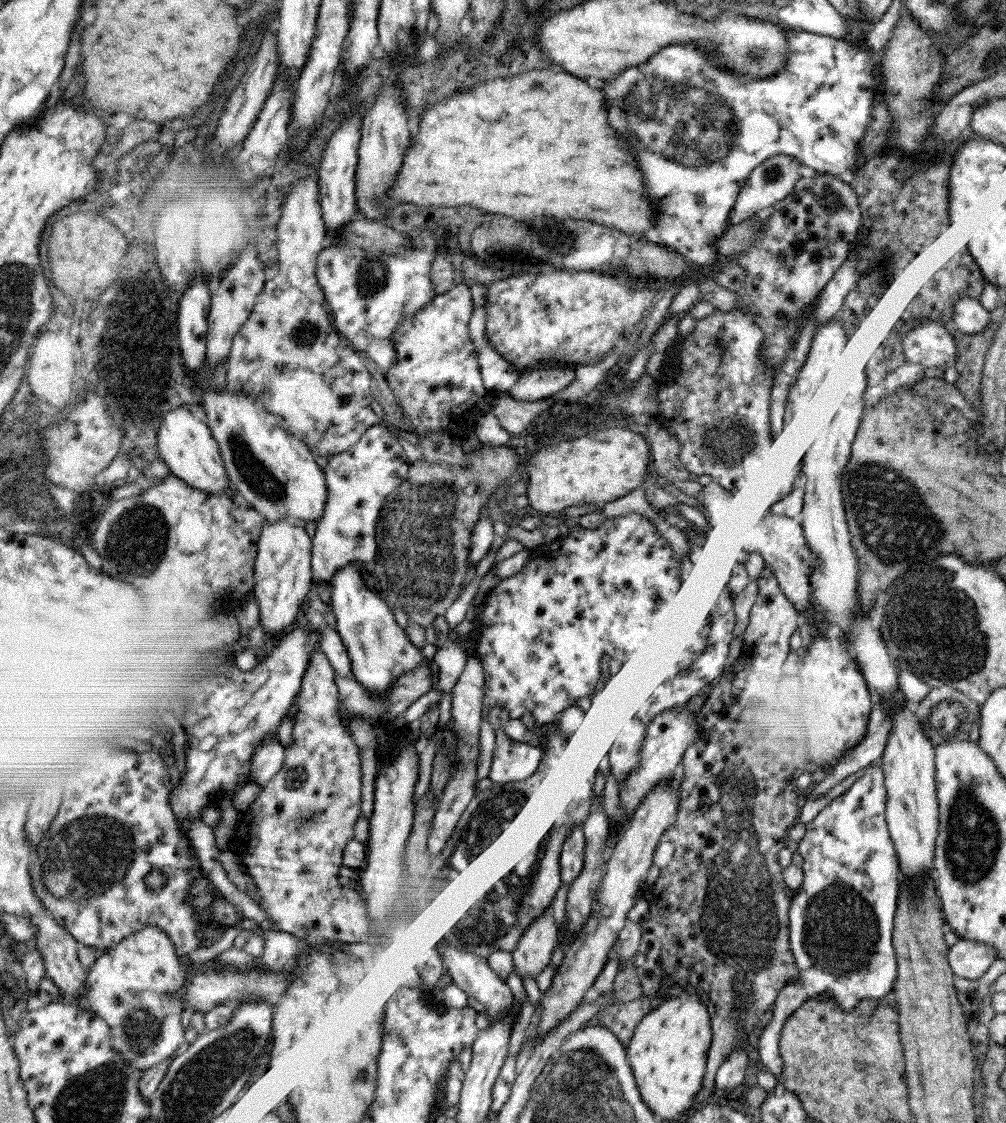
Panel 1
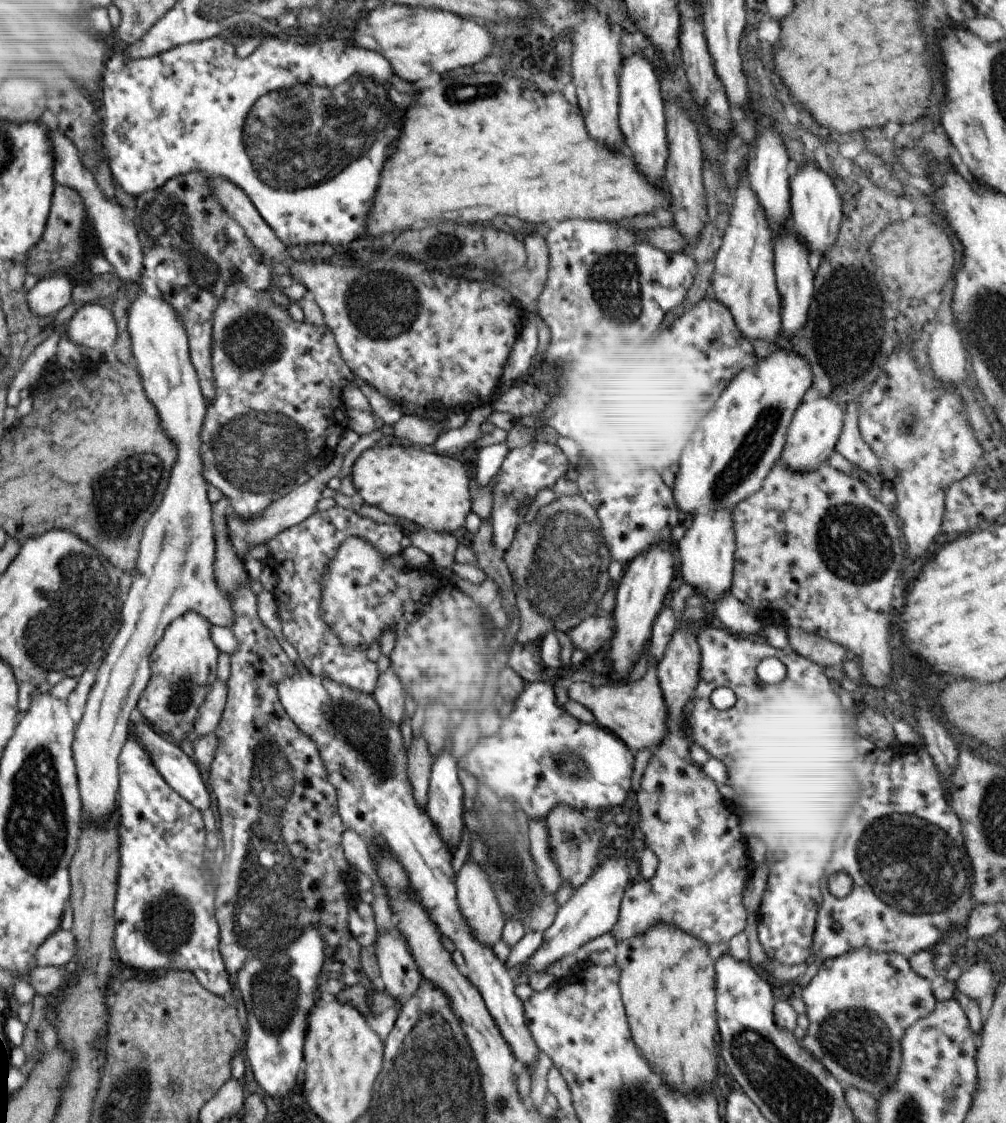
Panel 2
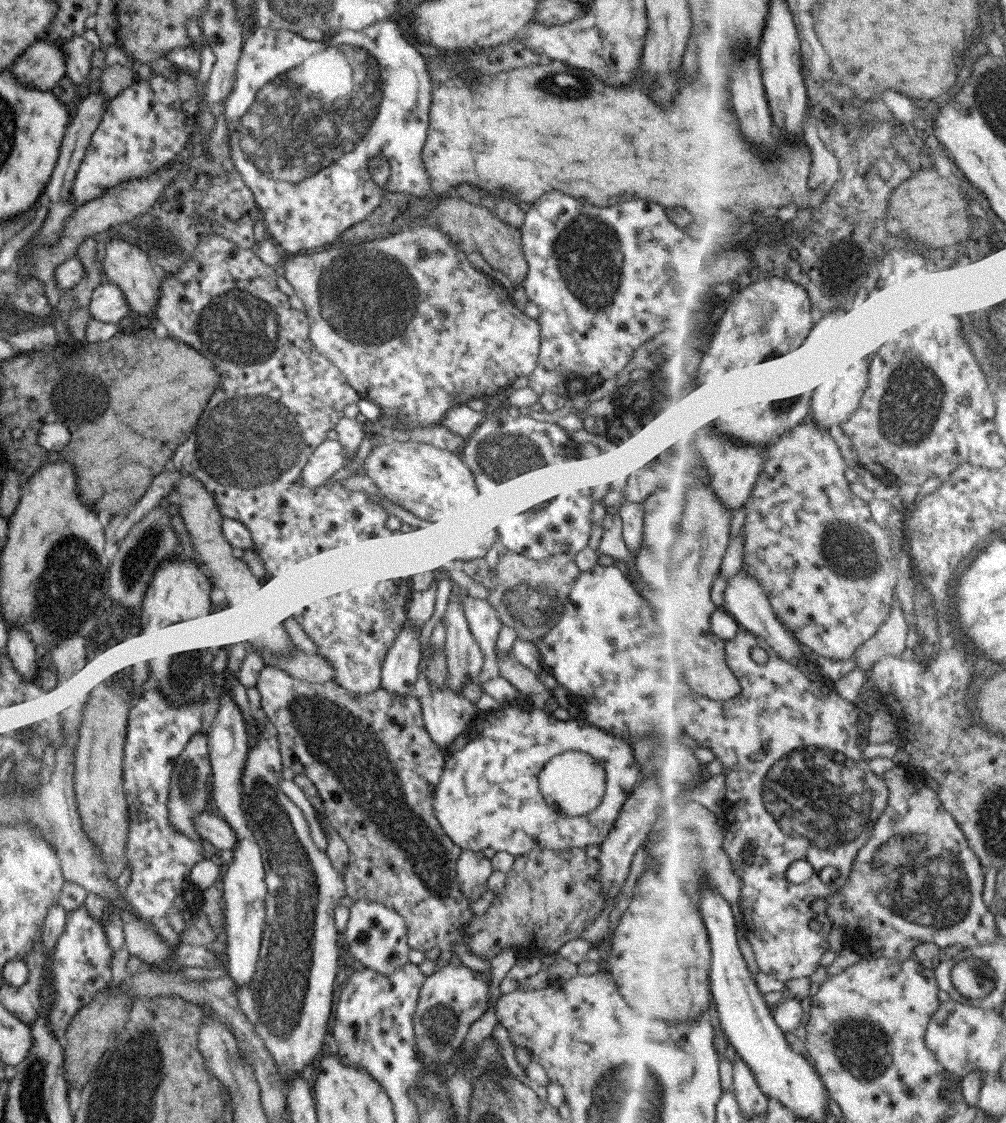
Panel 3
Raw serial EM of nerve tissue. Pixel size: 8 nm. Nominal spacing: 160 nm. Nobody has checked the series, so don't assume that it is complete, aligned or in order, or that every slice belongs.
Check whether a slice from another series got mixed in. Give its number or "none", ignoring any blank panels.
none

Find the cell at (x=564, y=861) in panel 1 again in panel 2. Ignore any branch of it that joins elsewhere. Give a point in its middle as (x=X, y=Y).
(x=445, y=809)

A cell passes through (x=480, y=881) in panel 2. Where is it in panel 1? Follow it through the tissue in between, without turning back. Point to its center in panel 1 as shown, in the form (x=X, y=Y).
(x=532, y=954)

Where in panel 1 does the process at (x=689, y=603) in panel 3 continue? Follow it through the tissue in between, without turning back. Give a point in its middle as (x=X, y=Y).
(x=292, y=837)

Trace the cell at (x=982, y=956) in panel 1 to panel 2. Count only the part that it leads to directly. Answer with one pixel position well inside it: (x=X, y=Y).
(x=59, y=949)

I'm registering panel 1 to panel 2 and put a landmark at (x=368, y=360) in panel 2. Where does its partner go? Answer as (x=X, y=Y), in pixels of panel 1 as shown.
(x=621, y=348)

